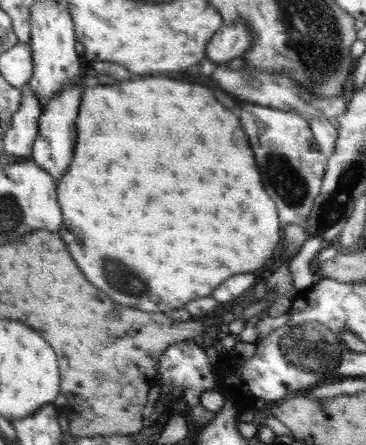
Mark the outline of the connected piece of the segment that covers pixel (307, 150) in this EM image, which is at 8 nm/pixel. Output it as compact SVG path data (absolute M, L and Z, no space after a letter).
M258 104L244 105L240 115L242 123L246 123L246 135L250 135L250 147L254 147L254 155L258 155L258 167L262 167L266 191L278 199L278 211L282 211L282 227L291 223L304 225L321 193L329 167L328 156L321 152L310 121L298 112L286 112Z

